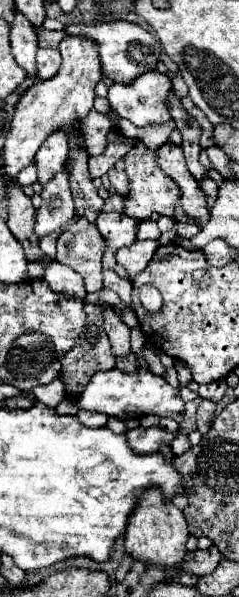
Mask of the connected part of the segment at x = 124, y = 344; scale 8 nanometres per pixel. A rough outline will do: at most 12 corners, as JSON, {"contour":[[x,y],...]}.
{"contour":[[104,304],[104,330],[118,360],[130,354],[130,328]]}

